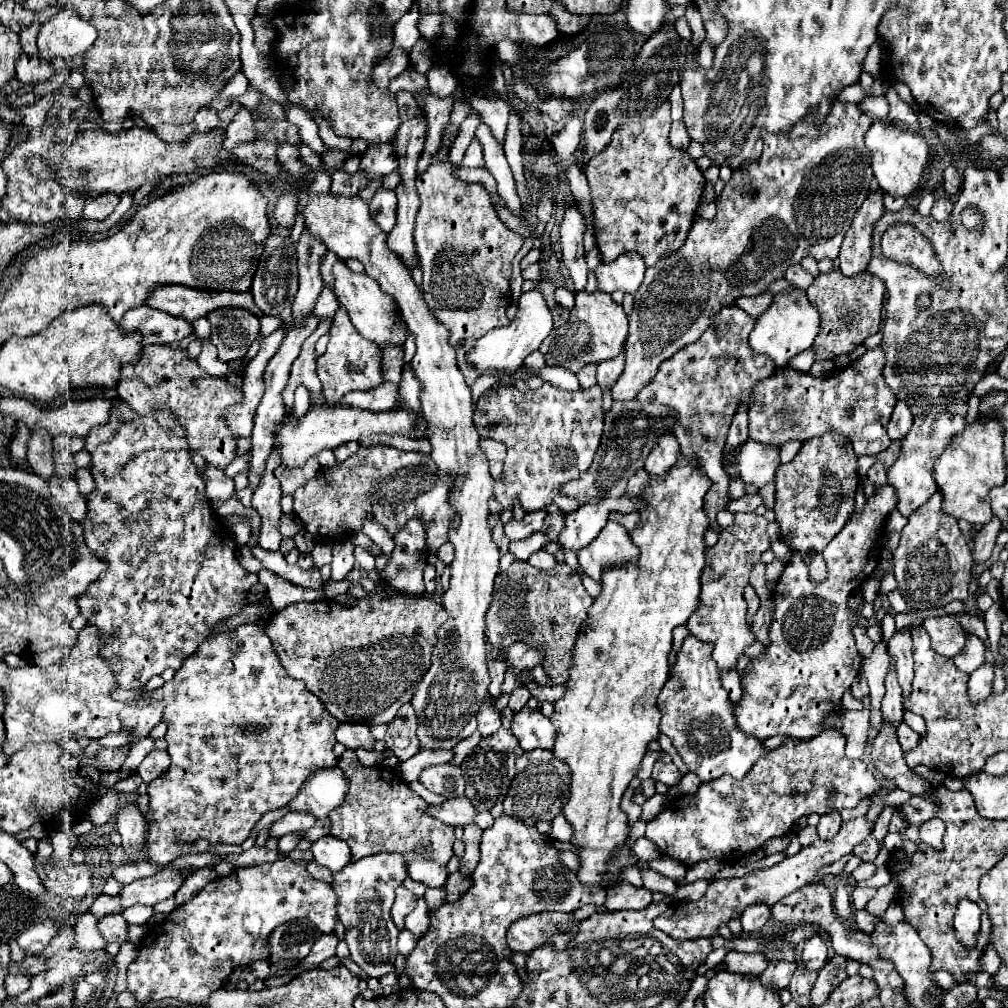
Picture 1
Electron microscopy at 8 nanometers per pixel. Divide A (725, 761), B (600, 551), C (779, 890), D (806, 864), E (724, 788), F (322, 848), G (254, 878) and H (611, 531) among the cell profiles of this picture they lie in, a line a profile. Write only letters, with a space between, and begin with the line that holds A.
A
B H
C D
E
F
G

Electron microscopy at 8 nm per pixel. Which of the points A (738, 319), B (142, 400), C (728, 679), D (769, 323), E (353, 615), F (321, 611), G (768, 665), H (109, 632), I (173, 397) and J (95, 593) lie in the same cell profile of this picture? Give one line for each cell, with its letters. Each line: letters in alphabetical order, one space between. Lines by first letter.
A
B I
C
D
E F
G
H J

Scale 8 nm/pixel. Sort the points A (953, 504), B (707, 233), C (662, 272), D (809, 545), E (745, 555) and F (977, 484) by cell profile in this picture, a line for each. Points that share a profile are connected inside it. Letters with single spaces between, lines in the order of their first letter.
A F
B C
D
E

